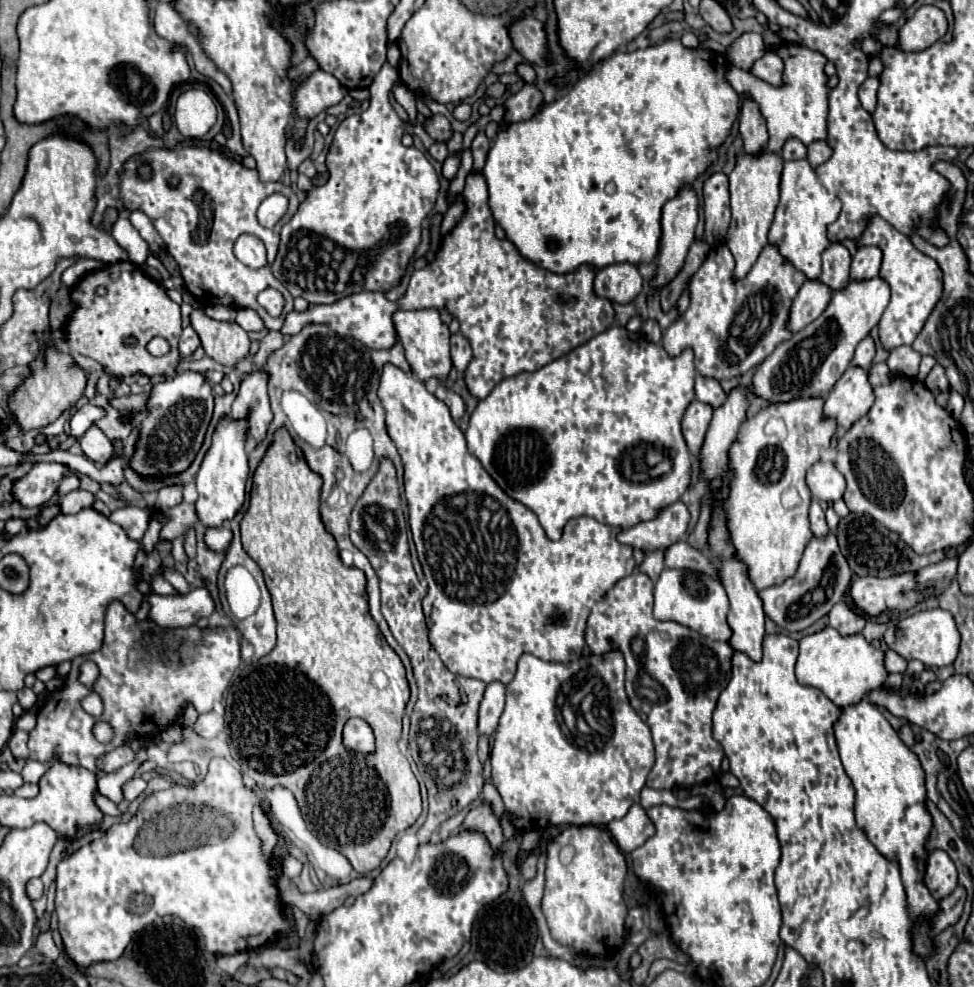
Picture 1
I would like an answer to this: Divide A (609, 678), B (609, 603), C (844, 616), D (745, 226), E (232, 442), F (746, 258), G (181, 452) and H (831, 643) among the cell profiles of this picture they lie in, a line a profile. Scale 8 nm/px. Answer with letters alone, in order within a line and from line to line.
A
B
C
D F
E
G
H

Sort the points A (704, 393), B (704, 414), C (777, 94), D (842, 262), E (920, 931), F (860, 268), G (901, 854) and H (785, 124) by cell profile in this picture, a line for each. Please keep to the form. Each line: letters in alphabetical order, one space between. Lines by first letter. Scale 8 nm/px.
A
B
C H
D
E G
F

